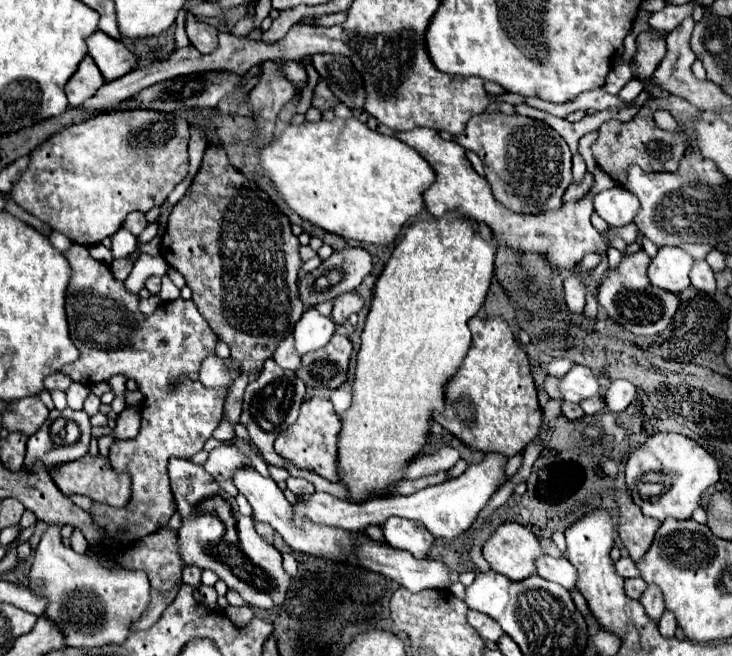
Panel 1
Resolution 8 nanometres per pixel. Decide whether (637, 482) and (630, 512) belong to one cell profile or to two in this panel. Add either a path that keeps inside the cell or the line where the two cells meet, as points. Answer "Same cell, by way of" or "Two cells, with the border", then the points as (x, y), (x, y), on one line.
Two cells, with the border (627, 491), (631, 494), (632, 500), (640, 506), (644, 516), (655, 518), (661, 523)

